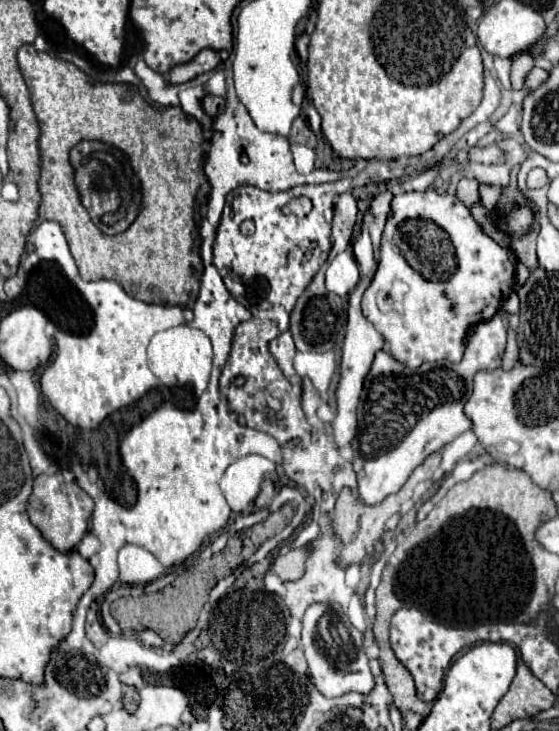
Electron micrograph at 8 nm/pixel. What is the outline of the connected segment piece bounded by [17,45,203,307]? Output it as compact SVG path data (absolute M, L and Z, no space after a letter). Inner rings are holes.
M23 45L17 53L19 57L19 69L25 77L25 83L31 93L31 103L35 109L35 115L39 119L41 137L39 137L39 151L41 151L41 177L39 177L39 193L41 193L41 205L39 215L34 228L42 221L55 221L61 225L69 251L73 253L73 259L79 267L79 273L85 281L97 281L97 279L111 279L117 281L125 291L133 283L139 285L137 299L145 303L173 303L173 305L185 305L191 307L199 293L199 279L203 273L201 265L201 237L199 237L199 221L197 211L193 209L191 195L185 193L185 187L181 183L187 183L189 173L203 173L203 149L201 149L201 129L199 123L193 117L187 117L181 107L153 107L149 105L139 89L129 83L91 83L89 77L75 67L73 63L51 57L49 53L35 51L33 45ZM83 139L99 139L105 143L111 143L119 147L121 151L127 149L127 157L131 159L133 171L141 179L143 185L143 197L149 191L149 203L145 209L141 209L135 223L129 227L129 233L119 235L107 235L101 229L97 229L85 209L77 203L77 193L73 195L73 183L69 185L69 151L75 147L75 143Z

